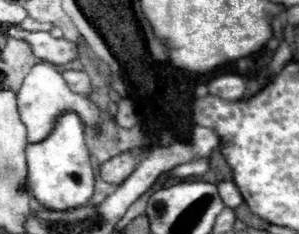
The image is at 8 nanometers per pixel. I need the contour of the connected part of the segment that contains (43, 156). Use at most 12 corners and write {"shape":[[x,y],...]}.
{"shape":[[62,114],[26,146],[28,190],[48,210],[86,206],[94,170],[84,124]]}

